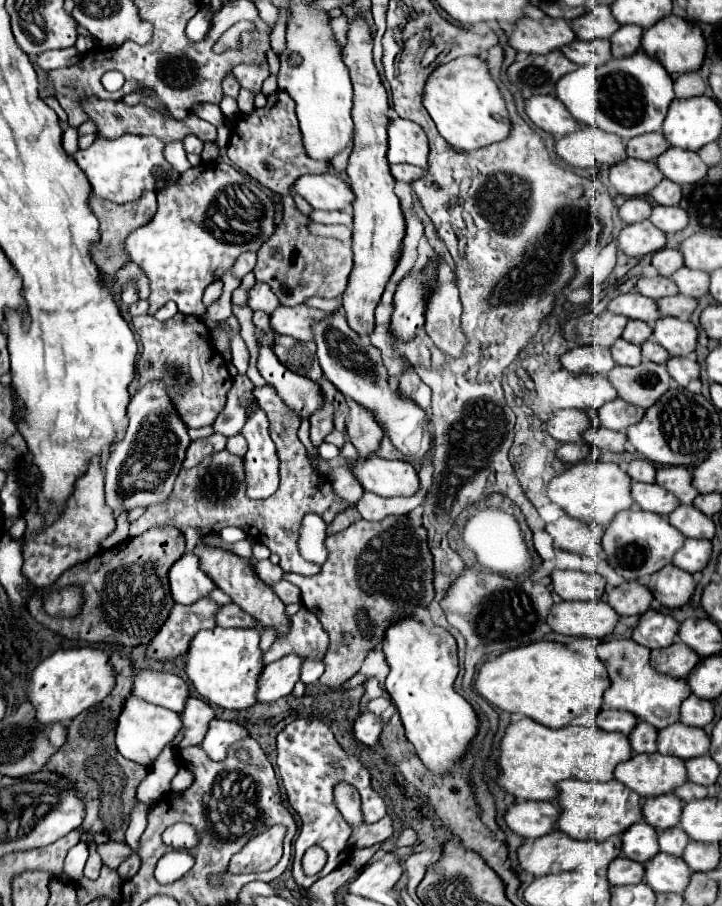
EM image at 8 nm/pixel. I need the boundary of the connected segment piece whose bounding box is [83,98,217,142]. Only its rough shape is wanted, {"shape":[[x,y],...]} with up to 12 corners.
{"shape":[[89,98],[97,136],[155,136],[163,142],[195,134],[215,142],[213,124],[189,114],[183,122],[123,100]]}

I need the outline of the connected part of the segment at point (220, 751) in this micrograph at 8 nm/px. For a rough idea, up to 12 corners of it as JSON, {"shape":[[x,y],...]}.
{"shape":[[213,718],[199,744],[211,760],[223,760],[247,730]]}

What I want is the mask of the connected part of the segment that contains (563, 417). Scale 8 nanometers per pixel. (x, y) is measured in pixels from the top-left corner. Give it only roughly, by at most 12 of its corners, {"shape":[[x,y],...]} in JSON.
{"shape":[[557,410],[547,432],[577,442],[591,428],[585,410]]}

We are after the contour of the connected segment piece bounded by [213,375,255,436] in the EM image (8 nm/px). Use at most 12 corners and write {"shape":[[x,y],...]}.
{"shape":[[237,375],[227,393],[227,408],[213,428],[233,436],[247,420],[254,385]]}

